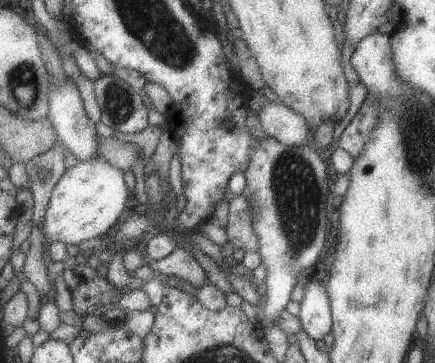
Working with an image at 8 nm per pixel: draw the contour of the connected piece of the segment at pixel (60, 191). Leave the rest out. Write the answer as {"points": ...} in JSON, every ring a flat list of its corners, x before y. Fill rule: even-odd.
{"points":[[96,157,93,160,76,163,64,170,52,188,43,215,43,237,47,238,49,243,61,241,65,245,77,245,80,241,88,241,94,237,102,238,103,234,120,219,120,213,126,207,126,197,128,197,128,191,126,191,122,178,122,171,112,167,107,161,104,161,104,158]]}

